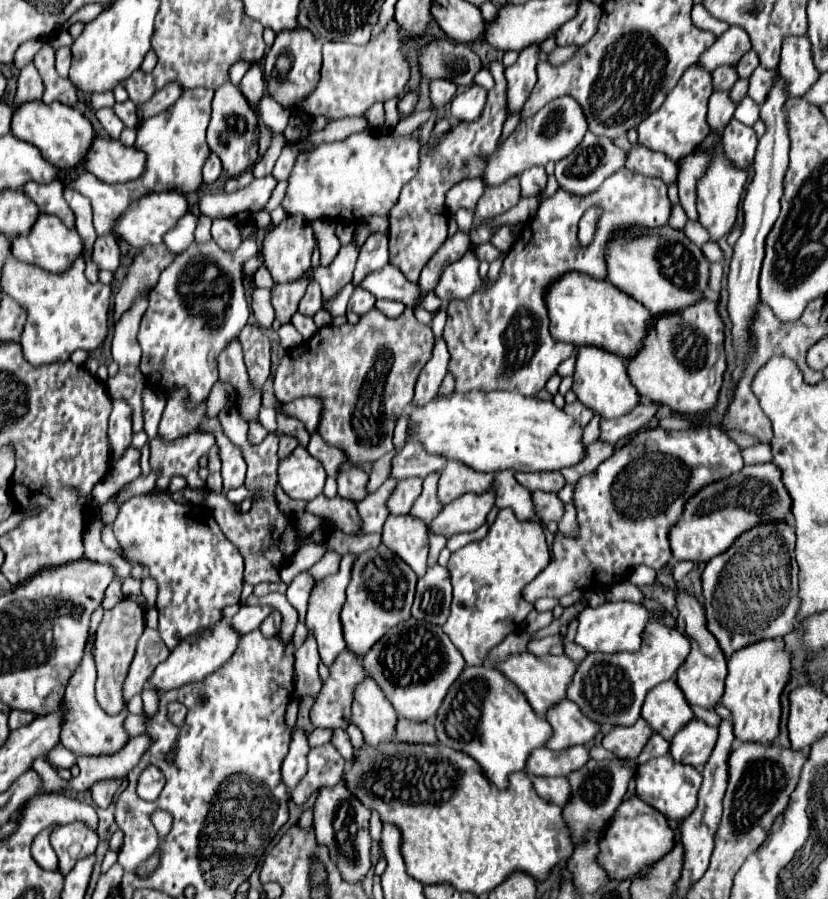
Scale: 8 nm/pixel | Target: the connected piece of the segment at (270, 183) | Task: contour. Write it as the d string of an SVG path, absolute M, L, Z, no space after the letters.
M274 176L256 178L250 182L250 186L236 190L232 193L206 194L199 200L199 211L201 215L216 218L226 218L236 224L244 224L250 220L250 216L264 208L272 196L272 190L276 188Z

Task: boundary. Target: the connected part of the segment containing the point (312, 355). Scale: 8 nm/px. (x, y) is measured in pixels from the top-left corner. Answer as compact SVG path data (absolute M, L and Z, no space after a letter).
M372 308L370 312L360 316L358 324L324 326L310 340L292 348L278 364L274 378L274 392L280 404L306 396L324 400L324 412L316 432L326 440L326 444L342 448L348 454L348 458L354 460L356 464L376 462L394 448L392 432L396 420L402 414L404 406L408 406L412 400L416 376L420 368L430 360L432 346L434 346L434 334L430 326L420 324L412 308L406 308L398 318L388 318L376 308Z

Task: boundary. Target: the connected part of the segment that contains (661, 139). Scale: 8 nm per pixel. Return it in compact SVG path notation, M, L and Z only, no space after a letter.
M696 64L690 66L682 80L676 84L676 88L666 96L666 104L658 108L658 112L652 112L636 130L638 130L638 142L650 150L664 152L672 160L680 160L686 154L690 154L708 134L710 126L706 124L706 112L708 112L708 98L712 94L712 80L710 72L704 68L698 68Z

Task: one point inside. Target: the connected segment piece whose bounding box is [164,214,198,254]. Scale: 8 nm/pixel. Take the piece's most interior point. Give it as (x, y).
(183, 234)

